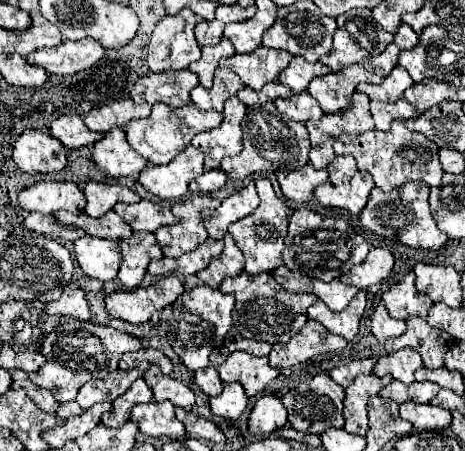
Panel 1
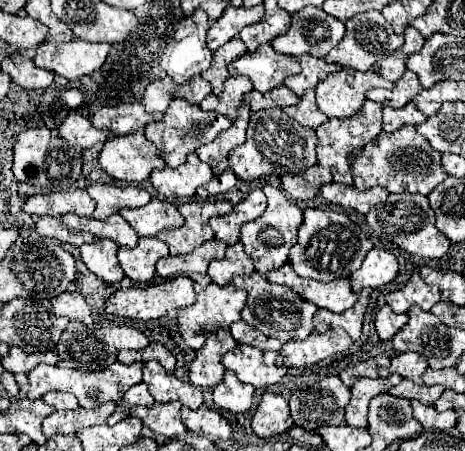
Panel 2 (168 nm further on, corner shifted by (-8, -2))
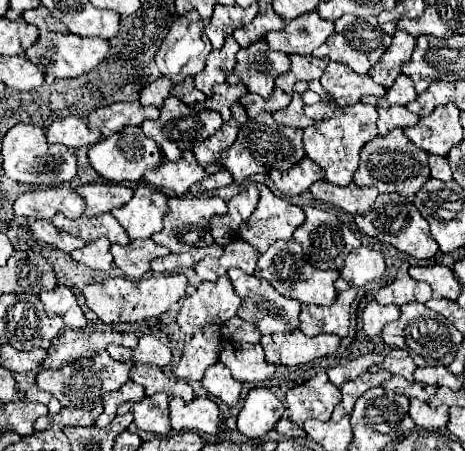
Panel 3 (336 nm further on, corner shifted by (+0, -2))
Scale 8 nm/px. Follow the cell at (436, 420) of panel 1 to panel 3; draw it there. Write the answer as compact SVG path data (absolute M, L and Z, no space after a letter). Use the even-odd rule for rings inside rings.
M410 399L410 411L408 413L414 419L414 423L422 429L440 431L448 423L448 407L446 405L430 407L428 403L422 403L418 399Z

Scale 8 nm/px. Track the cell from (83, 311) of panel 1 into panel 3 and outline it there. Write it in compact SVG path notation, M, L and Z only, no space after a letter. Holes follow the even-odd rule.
M56 287L54 291L40 293L40 301L44 305L44 311L48 317L62 317L62 321L68 325L80 325L80 305L76 301L76 295L68 287Z

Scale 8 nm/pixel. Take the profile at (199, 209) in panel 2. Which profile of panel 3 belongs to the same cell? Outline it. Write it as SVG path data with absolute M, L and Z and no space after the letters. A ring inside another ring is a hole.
M172 197L172 199L168 199L168 207L170 207L170 213L168 213L168 217L164 217L164 229L160 233L152 235L154 243L168 247L172 253L186 253L186 251L214 243L210 229L208 229L208 221L214 215L226 213L226 203L220 197L208 197L208 199Z

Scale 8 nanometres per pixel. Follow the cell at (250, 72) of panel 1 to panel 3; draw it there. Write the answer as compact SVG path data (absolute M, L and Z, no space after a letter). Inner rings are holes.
M264 39L236 53L234 73L240 77L240 81L246 85L250 93L256 93L260 97L268 97L274 89L276 77L288 73L288 69L290 69L288 55L272 51Z

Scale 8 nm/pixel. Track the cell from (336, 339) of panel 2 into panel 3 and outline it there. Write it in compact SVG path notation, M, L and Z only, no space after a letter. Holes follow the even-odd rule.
M302 331L264 335L260 345L264 347L266 361L274 365L304 365L318 357L334 353L340 345L336 335L308 337Z

